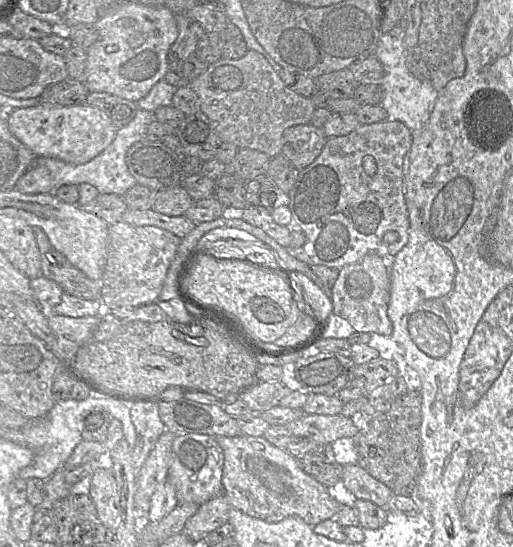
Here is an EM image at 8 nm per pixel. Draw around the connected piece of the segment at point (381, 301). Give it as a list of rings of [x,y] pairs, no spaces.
[[[367,253],[354,263],[340,268],[339,275],[330,289],[333,313],[346,319],[355,331],[392,334],[392,323],[388,317],[390,298],[390,268],[388,258],[376,253]]]

